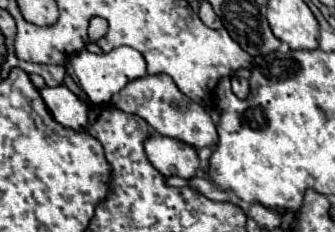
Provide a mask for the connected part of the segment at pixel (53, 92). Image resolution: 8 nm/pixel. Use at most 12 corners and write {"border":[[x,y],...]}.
{"border":[[66,85],[40,91],[52,117],[84,131],[88,105]]}

